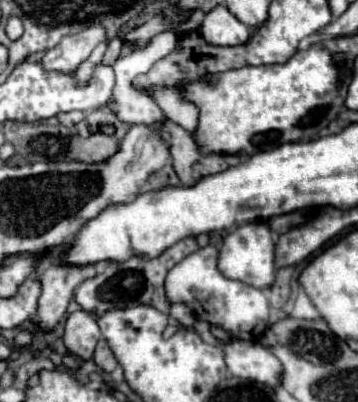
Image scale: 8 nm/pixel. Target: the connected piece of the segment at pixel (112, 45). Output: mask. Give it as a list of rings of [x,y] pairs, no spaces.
[[[116,37],[116,39],[112,39],[112,41],[108,43],[108,49],[106,49],[106,53],[104,53],[104,61],[102,61],[102,63],[112,65],[112,63],[120,57],[120,51],[122,51],[122,39]]]

